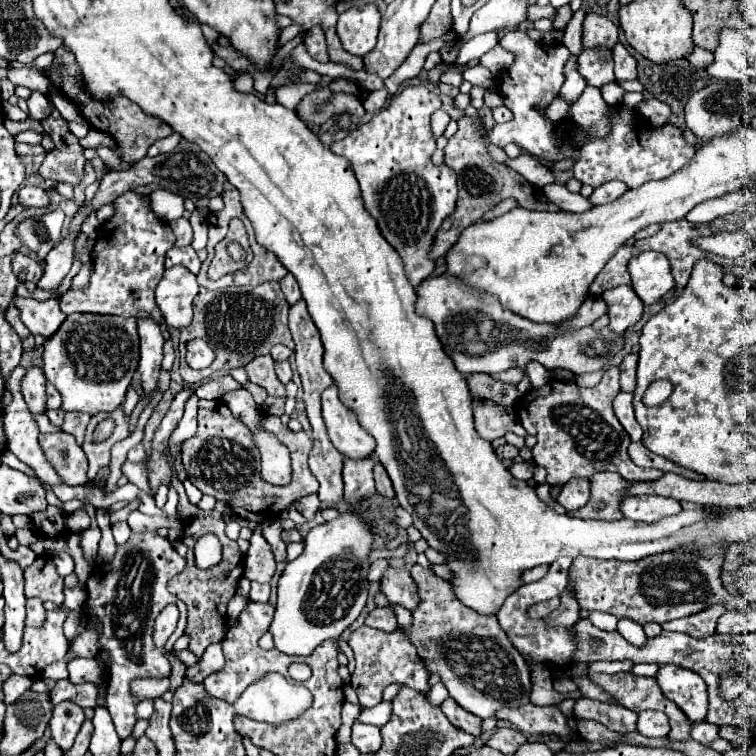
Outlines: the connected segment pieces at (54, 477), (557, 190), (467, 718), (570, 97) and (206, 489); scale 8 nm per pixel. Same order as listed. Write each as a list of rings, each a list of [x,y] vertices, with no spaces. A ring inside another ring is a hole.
[[[16,366],[16,370],[12,370],[10,378],[6,380],[6,390],[12,394],[12,402],[4,408],[4,430],[6,430],[6,436],[8,436],[8,450],[18,456],[24,464],[32,466],[38,474],[38,478],[42,478],[44,482],[50,482],[54,486],[64,486],[64,480],[60,478],[60,474],[56,474],[54,466],[44,458],[44,452],[40,450],[40,444],[38,444],[38,426],[34,422],[34,418],[28,414],[28,406],[22,398],[22,392],[20,392],[20,380],[24,376],[24,368],[22,366]]]
[[[548,184],[542,188],[544,196],[554,202],[558,208],[562,210],[570,210],[570,212],[584,212],[588,208],[592,208],[592,204],[582,196],[582,194],[572,194],[568,192],[564,186],[560,184]]]
[[[446,698],[442,702],[442,712],[446,714],[446,718],[460,730],[464,732],[470,732],[472,736],[478,736],[480,734],[480,718],[476,718],[474,714],[468,714],[462,706],[456,706],[456,700],[454,698]]]
[[[571,54],[568,59],[568,64],[564,67],[564,75],[566,82],[562,84],[562,90],[560,90],[560,96],[566,100],[566,102],[574,102],[582,90],[586,88],[586,78],[578,72],[578,60],[577,57]]]
[[[200,400],[198,406],[198,432],[186,442],[182,442],[182,456],[184,470],[188,472],[190,468],[190,482],[204,494],[214,496],[216,500],[224,500],[232,508],[232,512],[244,520],[262,522],[266,518],[274,518],[296,498],[318,492],[318,480],[310,472],[306,462],[308,452],[312,450],[312,440],[304,430],[292,432],[286,424],[280,422],[278,416],[268,412],[264,414],[264,430],[274,434],[286,448],[290,448],[292,458],[292,482],[288,486],[268,486],[264,478],[260,478],[260,452],[254,446],[256,442],[248,426],[234,418],[222,400]]]

